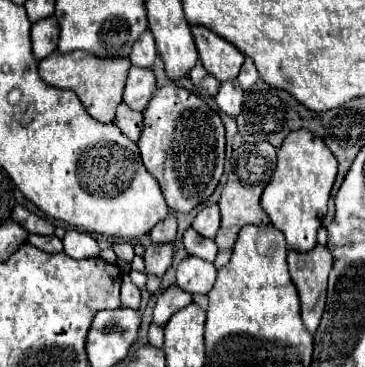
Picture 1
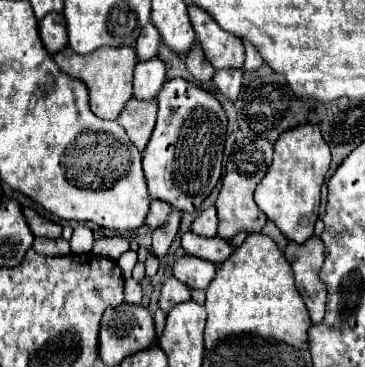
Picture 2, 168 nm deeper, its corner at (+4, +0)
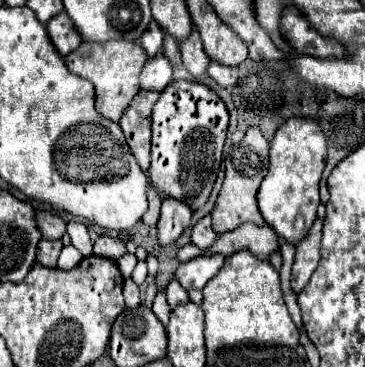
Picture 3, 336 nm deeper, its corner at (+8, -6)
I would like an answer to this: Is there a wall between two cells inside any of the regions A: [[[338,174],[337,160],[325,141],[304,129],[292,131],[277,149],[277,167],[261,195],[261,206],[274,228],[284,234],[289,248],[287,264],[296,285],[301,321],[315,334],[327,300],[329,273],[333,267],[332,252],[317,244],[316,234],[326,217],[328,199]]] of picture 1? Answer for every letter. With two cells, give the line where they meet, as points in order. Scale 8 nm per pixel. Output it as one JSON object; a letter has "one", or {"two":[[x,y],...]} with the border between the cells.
{"A":{"two":[[317,244],[305,252],[289,250]]}}

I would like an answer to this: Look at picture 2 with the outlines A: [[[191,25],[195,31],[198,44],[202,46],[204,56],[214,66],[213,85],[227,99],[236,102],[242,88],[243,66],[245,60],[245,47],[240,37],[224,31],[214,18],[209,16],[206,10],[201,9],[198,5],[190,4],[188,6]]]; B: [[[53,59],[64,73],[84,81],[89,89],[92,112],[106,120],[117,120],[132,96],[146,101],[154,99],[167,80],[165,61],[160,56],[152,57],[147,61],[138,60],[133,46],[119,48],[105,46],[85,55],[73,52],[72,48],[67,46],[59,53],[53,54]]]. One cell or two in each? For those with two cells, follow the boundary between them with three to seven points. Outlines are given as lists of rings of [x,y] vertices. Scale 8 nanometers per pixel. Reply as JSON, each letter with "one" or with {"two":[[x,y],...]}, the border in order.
{"A":{"two":[[242,68],[233,67],[215,70]]},"B":{"two":[[139,60],[132,74],[133,95]]}}

